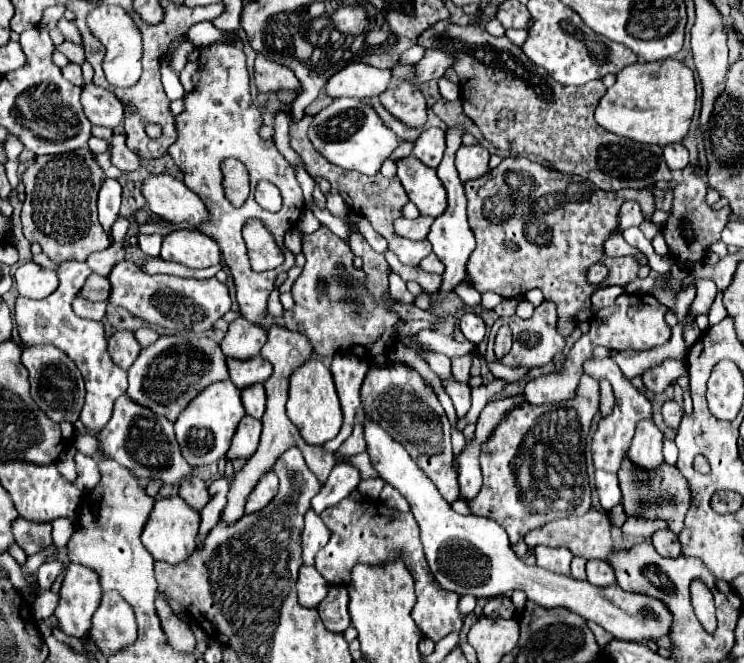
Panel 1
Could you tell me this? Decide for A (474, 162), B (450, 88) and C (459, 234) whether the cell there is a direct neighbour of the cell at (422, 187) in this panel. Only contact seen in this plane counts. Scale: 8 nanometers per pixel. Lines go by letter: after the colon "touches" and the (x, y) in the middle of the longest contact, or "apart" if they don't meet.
A: apart
B: apart
C: touches (445, 191)

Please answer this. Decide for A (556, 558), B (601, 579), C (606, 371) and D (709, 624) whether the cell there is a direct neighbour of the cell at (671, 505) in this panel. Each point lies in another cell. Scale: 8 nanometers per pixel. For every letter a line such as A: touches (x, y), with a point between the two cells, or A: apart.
A: apart
B: apart
C: touches (620, 465)
D: apart

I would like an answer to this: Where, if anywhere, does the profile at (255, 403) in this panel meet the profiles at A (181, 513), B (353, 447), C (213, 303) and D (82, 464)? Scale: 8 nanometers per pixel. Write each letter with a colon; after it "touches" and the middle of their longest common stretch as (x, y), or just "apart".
A: apart
B: apart
C: apart
D: apart

